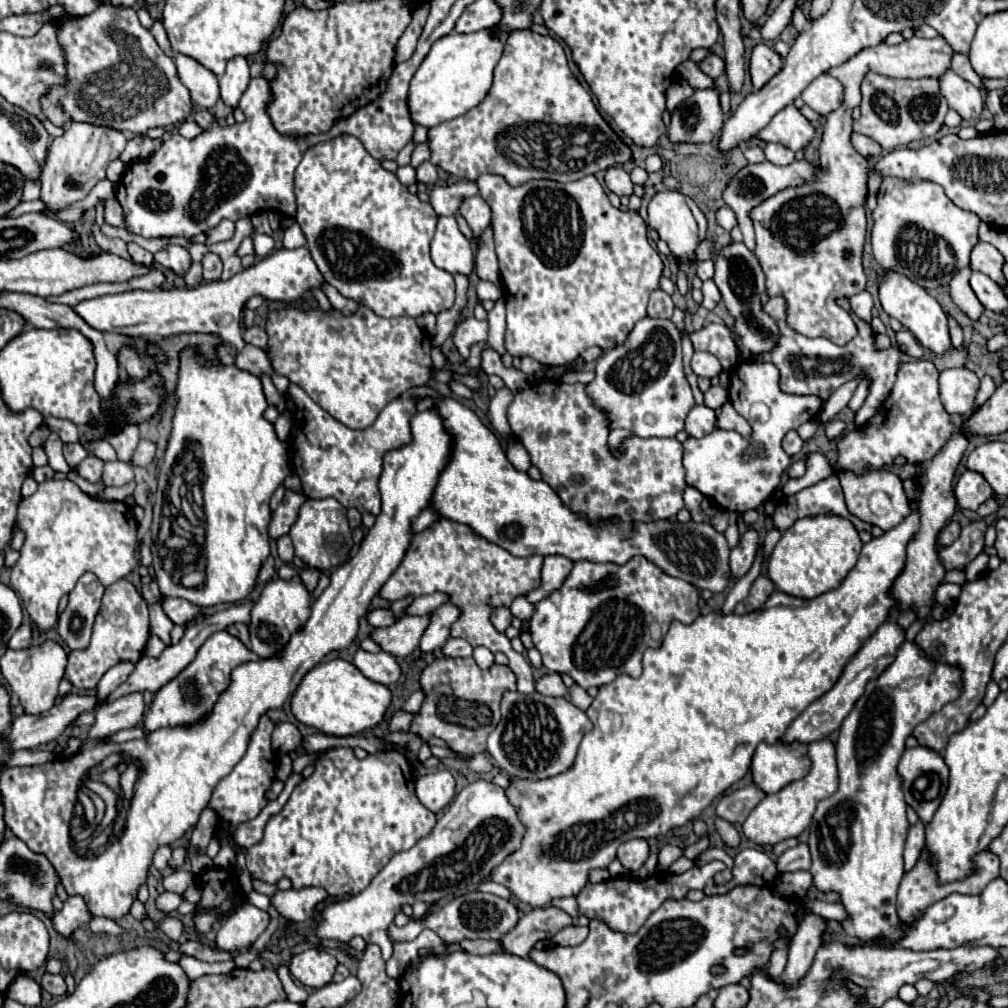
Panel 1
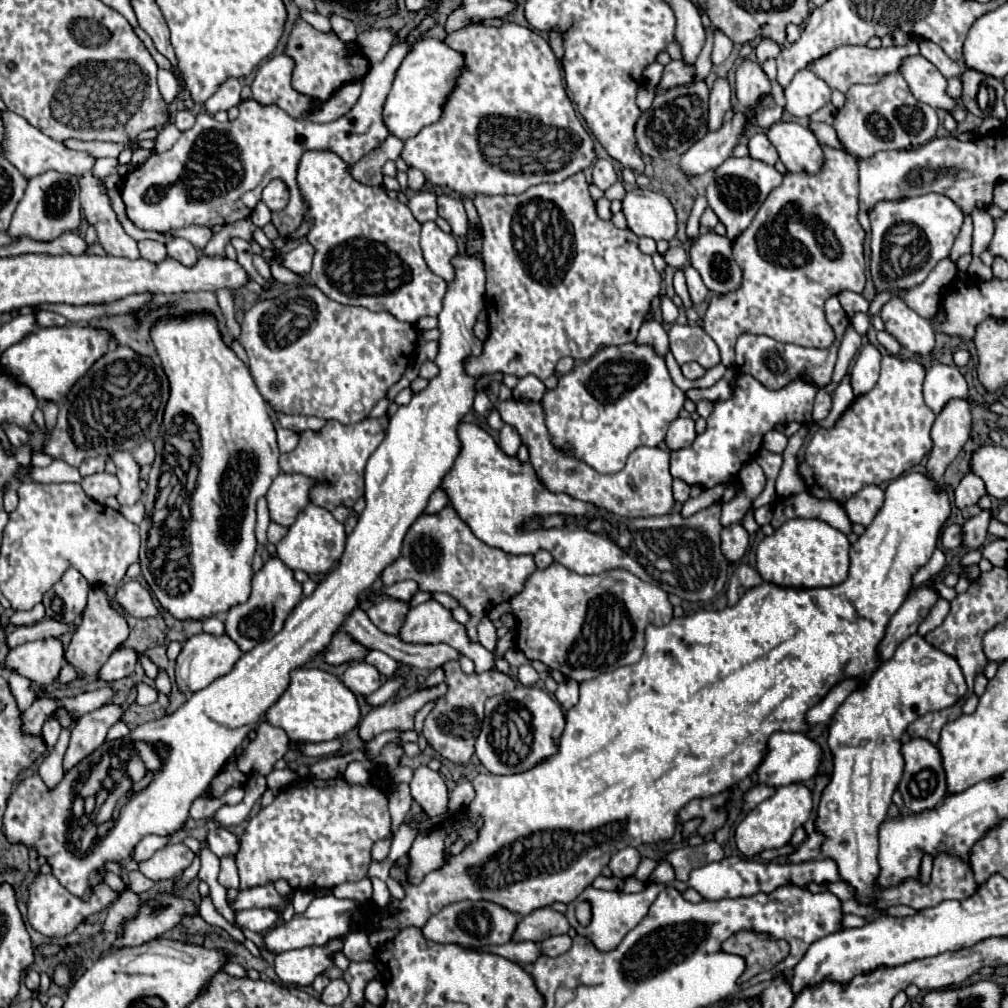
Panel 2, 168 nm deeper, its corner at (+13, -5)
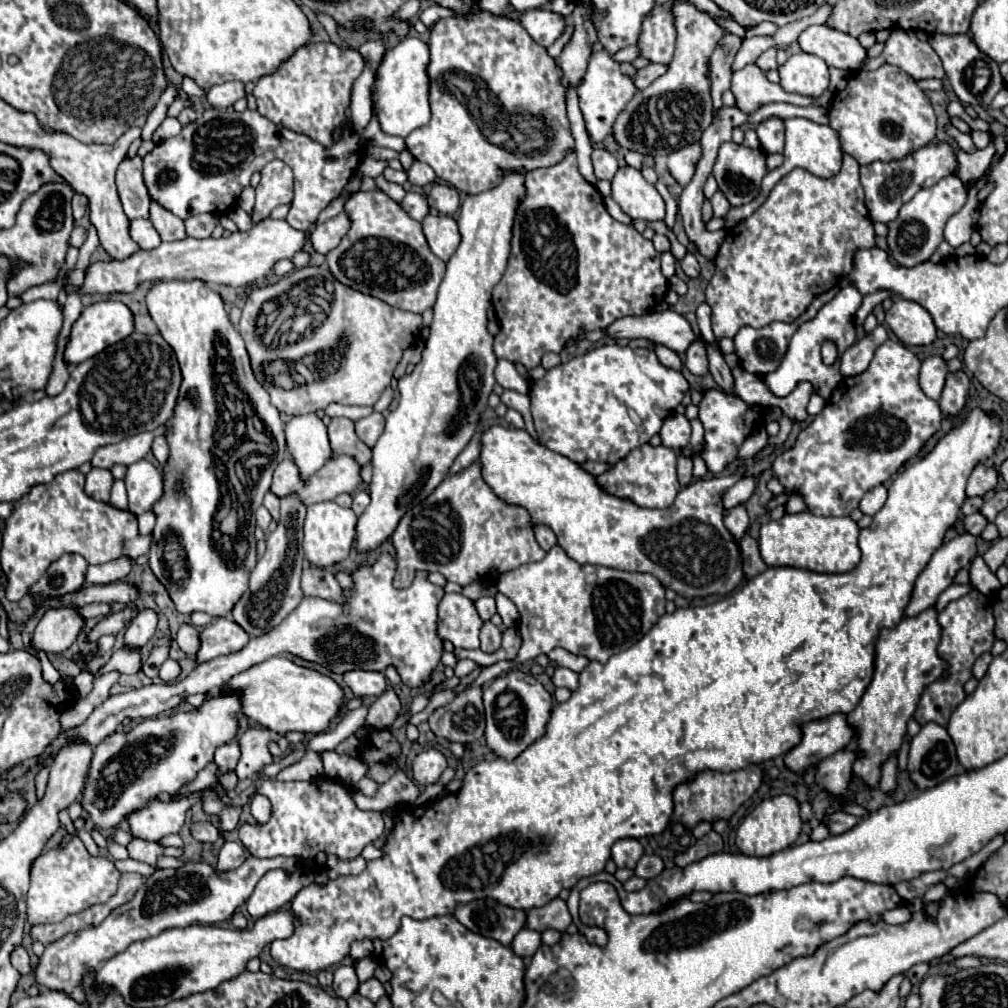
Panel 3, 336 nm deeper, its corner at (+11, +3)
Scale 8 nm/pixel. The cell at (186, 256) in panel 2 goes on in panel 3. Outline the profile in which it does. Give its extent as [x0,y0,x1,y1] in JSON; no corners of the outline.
[150,202,186,242]

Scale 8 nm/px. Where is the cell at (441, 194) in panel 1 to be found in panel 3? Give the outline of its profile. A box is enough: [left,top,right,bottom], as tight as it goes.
[402,192,430,222]

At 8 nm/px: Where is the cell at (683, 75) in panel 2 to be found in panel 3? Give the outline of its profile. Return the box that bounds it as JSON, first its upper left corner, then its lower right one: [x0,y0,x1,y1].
[634,64,668,90]

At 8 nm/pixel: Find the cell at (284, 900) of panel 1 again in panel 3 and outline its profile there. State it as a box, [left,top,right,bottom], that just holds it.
[36,858,296,1004]

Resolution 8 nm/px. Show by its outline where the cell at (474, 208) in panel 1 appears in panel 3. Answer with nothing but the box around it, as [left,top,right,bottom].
[428,184,460,214]

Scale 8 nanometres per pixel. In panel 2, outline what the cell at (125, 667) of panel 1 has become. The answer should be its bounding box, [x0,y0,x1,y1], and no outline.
[98,646,138,680]

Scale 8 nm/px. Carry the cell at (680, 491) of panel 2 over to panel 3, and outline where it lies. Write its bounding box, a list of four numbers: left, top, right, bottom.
[678,456,692,486]

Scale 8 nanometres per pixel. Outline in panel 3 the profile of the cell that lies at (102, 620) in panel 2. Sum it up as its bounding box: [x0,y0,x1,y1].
[86,608,134,642]

